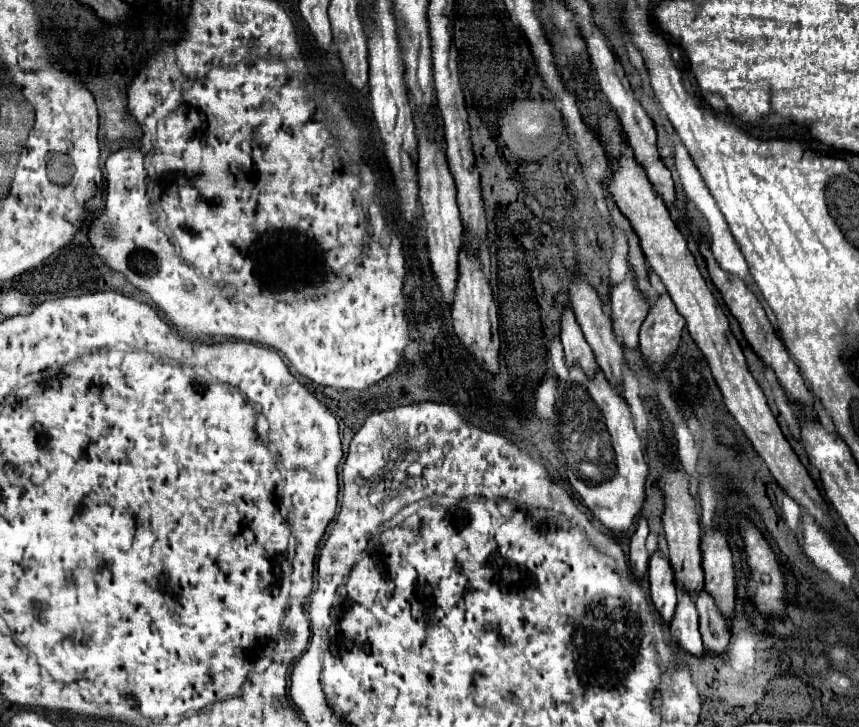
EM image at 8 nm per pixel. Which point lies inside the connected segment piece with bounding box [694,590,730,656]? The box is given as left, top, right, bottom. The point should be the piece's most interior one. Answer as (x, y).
(715, 636)

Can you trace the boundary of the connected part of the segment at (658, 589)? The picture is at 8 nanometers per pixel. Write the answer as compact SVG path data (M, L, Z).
M656 550L656 554L650 558L648 582L650 582L650 598L656 612L666 624L670 624L672 614L676 610L676 586L670 562L662 558L660 550Z

